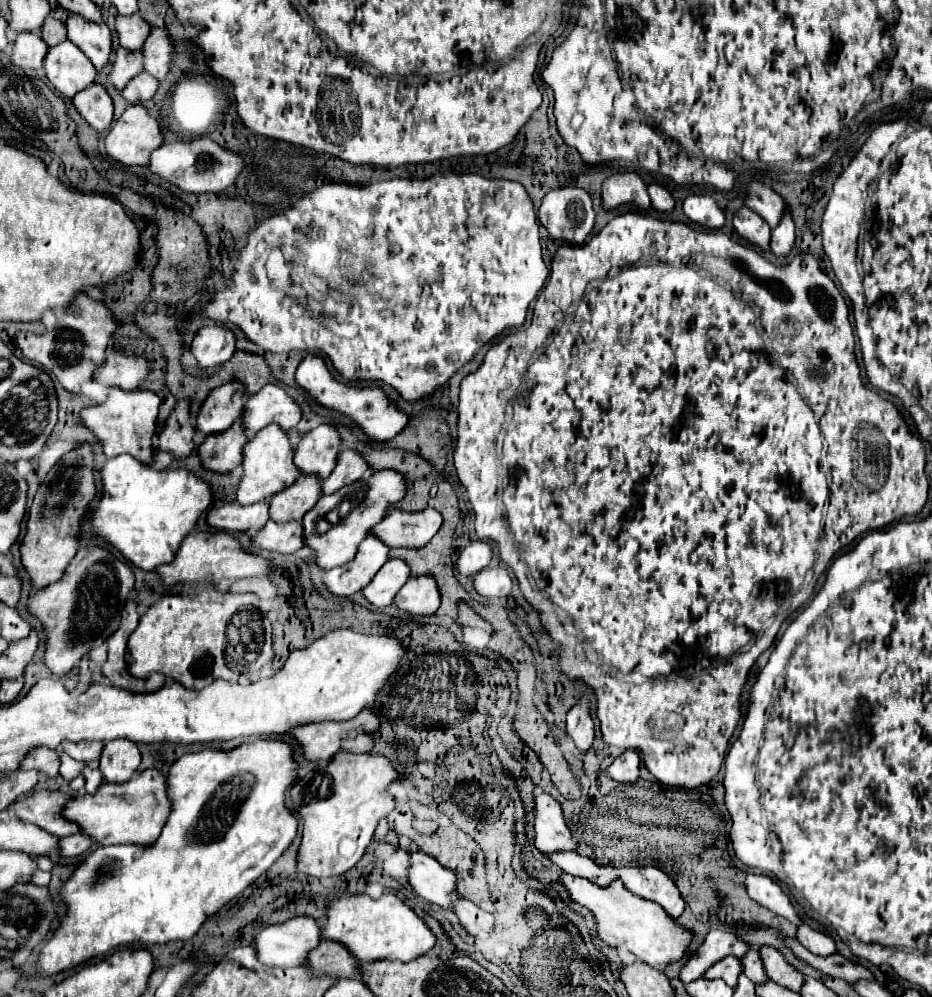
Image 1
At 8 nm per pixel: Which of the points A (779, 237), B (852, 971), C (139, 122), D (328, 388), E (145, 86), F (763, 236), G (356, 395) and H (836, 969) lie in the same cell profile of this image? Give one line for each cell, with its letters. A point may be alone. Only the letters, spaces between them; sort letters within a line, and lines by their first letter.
A
B H
C
D G
E
F

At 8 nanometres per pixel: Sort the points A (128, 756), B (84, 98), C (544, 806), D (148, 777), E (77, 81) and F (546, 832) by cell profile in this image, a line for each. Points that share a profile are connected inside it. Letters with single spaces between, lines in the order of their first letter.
A
B
C F
D
E

